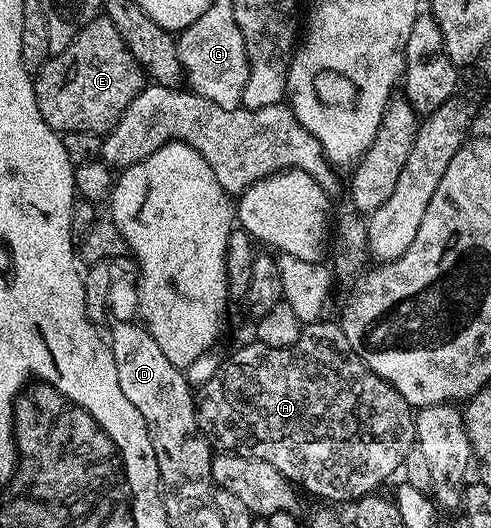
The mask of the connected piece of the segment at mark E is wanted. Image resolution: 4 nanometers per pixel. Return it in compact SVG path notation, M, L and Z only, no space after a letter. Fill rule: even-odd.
M105 16L93 18L64 48L50 57L33 75L34 95L40 116L54 130L92 132L102 136L120 120L148 78L130 49L124 44L116 24Z

